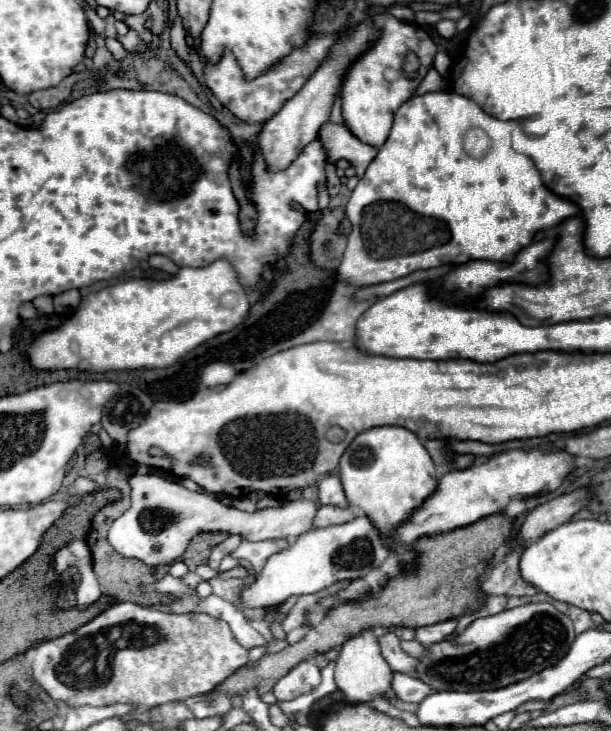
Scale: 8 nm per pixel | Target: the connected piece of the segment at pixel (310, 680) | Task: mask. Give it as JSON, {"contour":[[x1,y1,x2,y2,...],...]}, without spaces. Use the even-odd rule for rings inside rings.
{"contour":[[300,661,274,685,278,701,290,701,302,693,310,693,320,685,320,669,312,661]]}

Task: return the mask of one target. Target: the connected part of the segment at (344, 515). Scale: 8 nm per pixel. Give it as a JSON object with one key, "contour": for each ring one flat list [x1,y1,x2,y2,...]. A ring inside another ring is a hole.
{"contour":[[322,505,314,517,314,527,328,527,328,525,340,525,356,517,356,511,352,507,340,509,334,505]]}

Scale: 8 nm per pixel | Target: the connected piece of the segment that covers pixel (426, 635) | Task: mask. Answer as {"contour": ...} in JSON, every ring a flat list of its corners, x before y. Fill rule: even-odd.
{"contour":[[448,619,448,621,436,623,436,625,418,627,416,629,416,641,426,647,426,645,432,645,432,643,444,641,448,635,454,633,454,629,456,629,456,619]]}

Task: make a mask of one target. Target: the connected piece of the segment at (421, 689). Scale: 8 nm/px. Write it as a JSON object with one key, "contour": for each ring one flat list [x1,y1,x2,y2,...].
{"contour":[[406,673,392,675,392,689,398,699,410,701,410,703,420,703,424,697,428,697,434,691,424,681,418,681,418,677,412,677]]}

